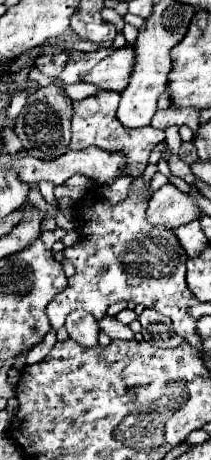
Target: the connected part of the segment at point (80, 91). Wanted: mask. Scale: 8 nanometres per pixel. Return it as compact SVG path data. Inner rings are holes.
M75 83L75 85L65 85L63 91L73 99L73 101L79 101L79 99L85 99L85 97L91 97L95 91L95 87L87 85L87 83Z

